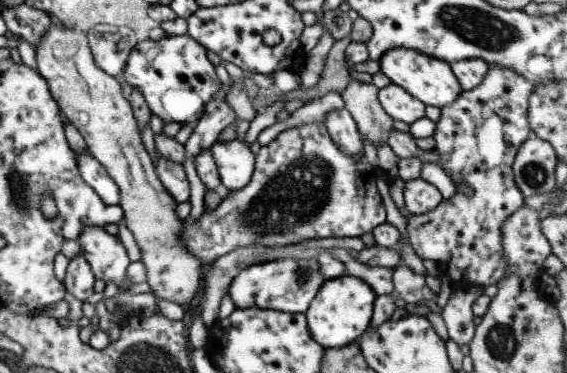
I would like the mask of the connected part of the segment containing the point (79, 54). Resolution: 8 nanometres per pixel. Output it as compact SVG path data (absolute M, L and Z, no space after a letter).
M50 21L46 34L40 38L40 41L36 41L38 44L35 49L38 72L46 79L51 95L58 103L62 115L80 132L89 152L102 164L102 167L106 168L107 174L118 185L121 194L119 207L122 207L124 211L124 225L132 231L134 239L141 250L141 262L146 266L146 282L150 284L152 293L178 303L182 307L194 305L196 300L200 298L202 291L202 261L186 251L186 247L184 247L184 243L180 239L180 230L182 230L184 220L178 217L175 210L178 203L163 187L153 160L144 148L131 105L123 97L120 83L116 81L114 76L105 73L94 62L92 50L88 45L88 36L86 35L87 32L80 32L76 28L68 28L66 24L59 27Z

